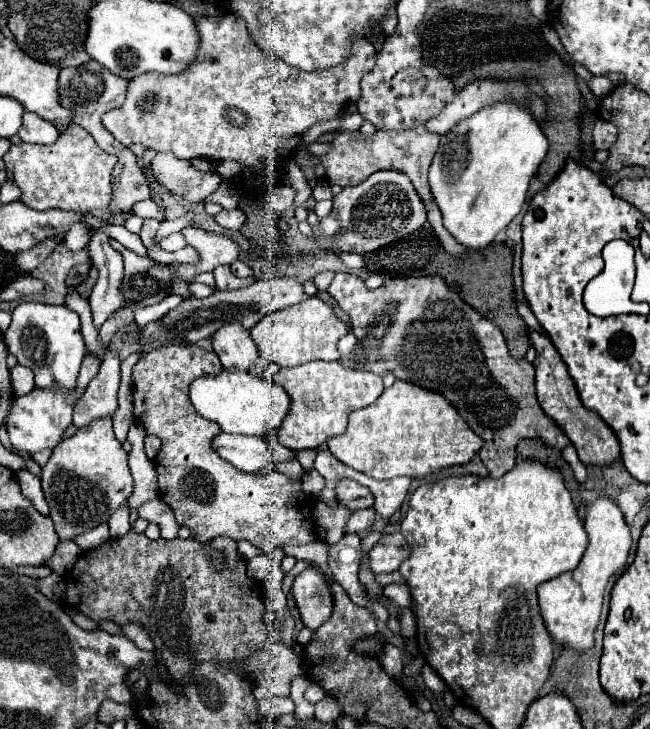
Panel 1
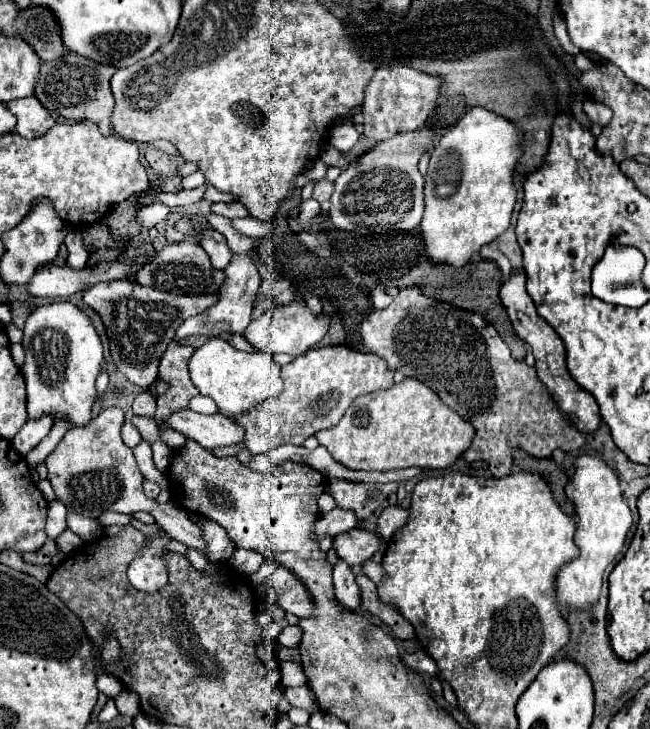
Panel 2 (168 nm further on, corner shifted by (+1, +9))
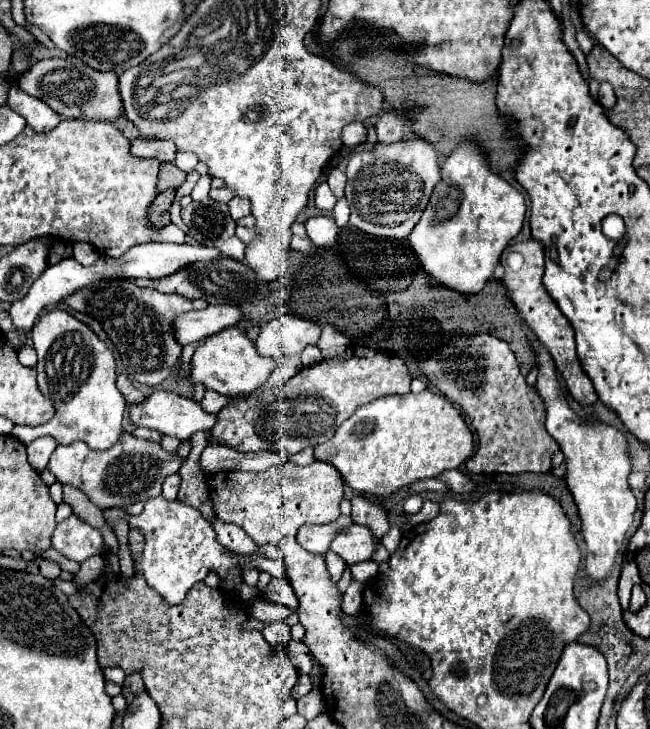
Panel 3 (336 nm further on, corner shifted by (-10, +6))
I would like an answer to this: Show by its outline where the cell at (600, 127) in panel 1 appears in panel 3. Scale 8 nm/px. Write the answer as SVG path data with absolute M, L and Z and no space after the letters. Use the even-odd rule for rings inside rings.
M602 83L600 85L598 99L600 99L602 107L606 107L606 109L612 109L616 105L616 97L614 97L614 91L612 91L612 85L610 83Z

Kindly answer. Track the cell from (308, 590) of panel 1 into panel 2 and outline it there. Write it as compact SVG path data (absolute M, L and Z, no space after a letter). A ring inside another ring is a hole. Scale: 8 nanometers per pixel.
M279 566L271 576L269 576L269 584L275 590L277 598L277 606L281 606L285 612L295 614L297 618L307 618L313 616L315 606L305 590L305 586L301 584L301 580L287 570L285 566Z

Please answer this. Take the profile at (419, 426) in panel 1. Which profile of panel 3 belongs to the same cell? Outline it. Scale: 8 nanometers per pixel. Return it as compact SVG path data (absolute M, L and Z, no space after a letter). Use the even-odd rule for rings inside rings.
M432 389L418 395L388 395L362 405L336 429L332 439L314 449L314 457L334 465L352 489L384 497L414 481L458 469L472 453L474 437L464 417Z

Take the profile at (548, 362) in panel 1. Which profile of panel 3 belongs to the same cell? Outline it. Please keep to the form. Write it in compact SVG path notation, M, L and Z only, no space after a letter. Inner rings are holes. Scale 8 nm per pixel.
M530 239L528 243L516 243L514 247L506 249L506 253L510 253L510 251L518 251L524 257L524 265L522 265L520 271L506 271L504 285L510 289L510 299L514 301L514 305L518 309L522 321L526 323L526 327L538 337L538 341L552 355L556 371L566 381L566 387L568 387L570 395L582 407L592 407L598 401L598 395L594 391L592 381L582 371L582 365L578 361L576 345L574 345L574 329L570 327L568 319L560 313L560 309L556 307L556 303L552 301L552 297L546 293L546 289L542 289L544 287L542 285L542 275L544 275L544 249L542 249L542 245Z

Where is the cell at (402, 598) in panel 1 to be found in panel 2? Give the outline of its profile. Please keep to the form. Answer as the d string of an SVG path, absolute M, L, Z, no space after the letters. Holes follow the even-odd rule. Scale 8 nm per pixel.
M367 560L367 562L363 564L363 572L365 572L375 584L381 584L381 580L383 580L383 570L381 570L381 566L379 566L375 560Z

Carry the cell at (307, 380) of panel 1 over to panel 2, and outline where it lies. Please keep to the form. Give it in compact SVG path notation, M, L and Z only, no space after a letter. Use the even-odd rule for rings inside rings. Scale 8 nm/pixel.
M345 344L301 354L297 360L281 368L281 378L285 388L279 396L267 398L235 418L235 422L245 430L243 444L251 454L269 452L289 442L303 446L305 438L319 430L333 428L357 396L393 386L393 370L389 370L383 358L359 352L357 348Z

